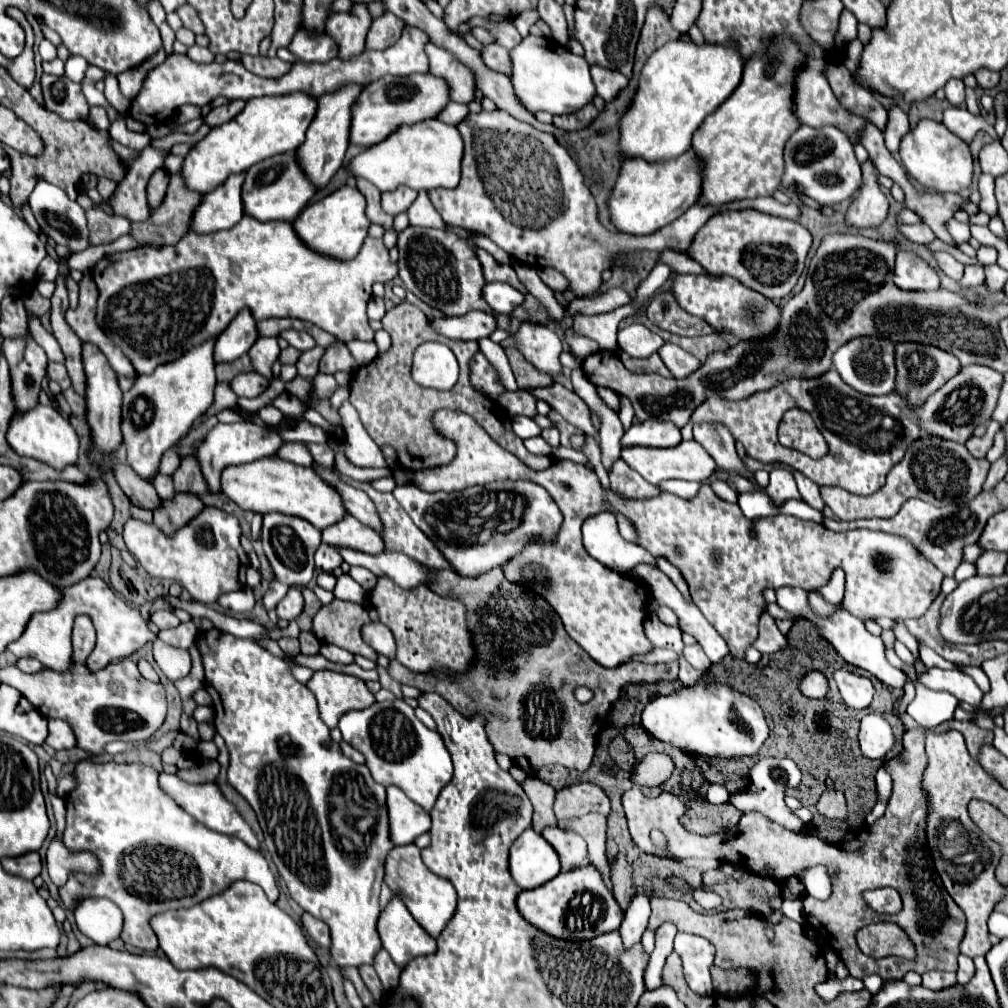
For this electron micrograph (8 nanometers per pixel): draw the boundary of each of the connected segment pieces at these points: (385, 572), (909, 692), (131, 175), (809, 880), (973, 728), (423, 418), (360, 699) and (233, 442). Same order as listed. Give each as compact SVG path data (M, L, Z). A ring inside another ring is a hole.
M336 546L336 550L340 552L342 560L348 562L350 566L362 566L370 570L374 576L388 576L402 588L414 588L420 584L428 584L430 568L420 566L406 554L382 552L382 554L372 556L372 554L364 554L364 552L340 548L340 546Z
M907 676L907 681L904 686L904 694L901 697L901 706L899 708L899 712L903 713L906 711L906 708L915 697L915 687L911 681L911 679Z
M154 146L140 152L140 158L132 164L130 172L118 184L114 198L110 200L114 214L126 216L130 222L144 222L144 218L148 218L150 208L146 202L146 184L156 170L164 168L166 156L166 150Z
M816 866L816 868L808 868L804 878L802 878L802 884L806 886L806 892L818 900L826 900L830 896L830 878L828 874L824 872L822 866Z
M952 720L952 722L946 722L944 726L932 728L930 732L942 732L942 730L958 730L958 732L962 732L962 736L966 738L966 742L970 742L968 744L968 750L972 754L978 754L980 752L982 742L992 742L994 740L992 730L984 730L984 728L980 728L980 726L972 724L972 722L954 722Z
M400 302L390 312L386 312L386 316L382 318L382 324L384 324L384 330L392 336L392 348L384 354L378 354L368 366L362 366L354 374L350 404L358 410L360 420L366 428L366 432L370 434L370 438L378 446L392 446L396 450L398 462L404 470L414 470L414 462L420 468L436 468L436 466L444 466L444 464L452 462L452 458L456 454L456 446L450 440L442 438L440 434L432 432L432 426L430 426L432 412L440 410L440 408L462 410L462 412L472 414L478 420L478 424L490 434L492 440L496 440L502 448L506 448L508 452L518 456L528 468L546 470L548 466L552 466L550 456L530 454L524 448L522 440L512 432L510 418L504 414L504 410L498 406L498 402L484 398L480 392L472 390L470 380L468 380L468 376L470 376L468 362L476 354L478 342L474 342L474 340L460 342L460 340L452 340L452 338L444 338L442 334L436 334L436 330L432 330L428 316L420 308L416 308L414 304L408 304L408 302ZM428 340L446 344L458 358L460 378L452 390L442 392L442 390L434 390L434 388L424 388L412 380L410 370L412 370L414 350L422 342L428 342ZM402 452L410 454L410 458L402 458Z
M318 670L312 674L306 686L316 696L320 716L328 728L336 728L342 714L374 704L374 696L366 688L364 680L350 674Z
M234 422L234 424L216 424L210 434L206 436L204 444L198 448L196 458L200 464L200 470L204 474L206 486L210 494L220 494L220 472L224 470L224 466L230 464L244 464L244 462L252 462L256 458L262 456L270 456L276 454L278 448L282 446L282 438L266 428L254 426L250 422Z

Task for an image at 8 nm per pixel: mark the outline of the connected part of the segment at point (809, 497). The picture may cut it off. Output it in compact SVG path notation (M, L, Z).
M794 472L794 478L796 478L796 484L798 484L802 500L808 502L812 508L822 510L824 508L824 500L820 496L820 486L816 482L812 482L810 478L806 478L804 474L800 474L800 472Z

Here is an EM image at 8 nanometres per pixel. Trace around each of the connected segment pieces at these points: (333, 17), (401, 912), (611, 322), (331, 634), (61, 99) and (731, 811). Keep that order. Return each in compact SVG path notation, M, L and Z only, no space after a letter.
M354 2L348 12L330 14L330 18L326 20L326 30L338 42L342 60L352 58L364 50L366 44L364 40L370 24L372 24L372 16L366 4Z
M394 896L380 914L378 934L382 946L400 968L404 968L416 956L428 956L436 952L436 940L414 922L412 914L398 896Z
M626 304L614 312L598 316L572 314L572 326L582 336L592 336L598 342L600 350L614 352L617 349L618 322L634 314L634 304Z
M334 598L330 604L322 606L312 620L312 634L322 644L336 644L340 648L350 650L352 654L360 654L368 660L378 658L378 654L362 640L360 630L370 622L368 610L360 604Z
M42 76L42 94L46 108L62 116L64 120L86 120L88 118L88 102L82 94L82 84L72 82L66 76Z
M694 798L688 802L688 810L682 816L680 824L692 833L714 834L722 826L734 824L741 816L740 810L729 801L721 805L712 805L704 798Z

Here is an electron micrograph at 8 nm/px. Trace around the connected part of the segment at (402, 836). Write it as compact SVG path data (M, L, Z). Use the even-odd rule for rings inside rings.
M388 786L388 816L390 816L390 838L396 846L410 844L416 836L430 830L430 814L414 804L400 788Z

